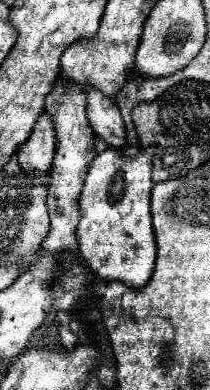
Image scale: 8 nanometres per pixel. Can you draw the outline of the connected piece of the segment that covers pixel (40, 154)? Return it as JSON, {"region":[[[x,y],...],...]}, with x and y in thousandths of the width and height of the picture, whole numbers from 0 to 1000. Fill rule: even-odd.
{"region":[[[190,292],[143,354],[86,374],[76,400],[105,436],[124,436],[143,451],[200,456],[200,446],[219,446],[248,426],[257,379],[267,379],[267,344],[248,308],[219,292]]]}

